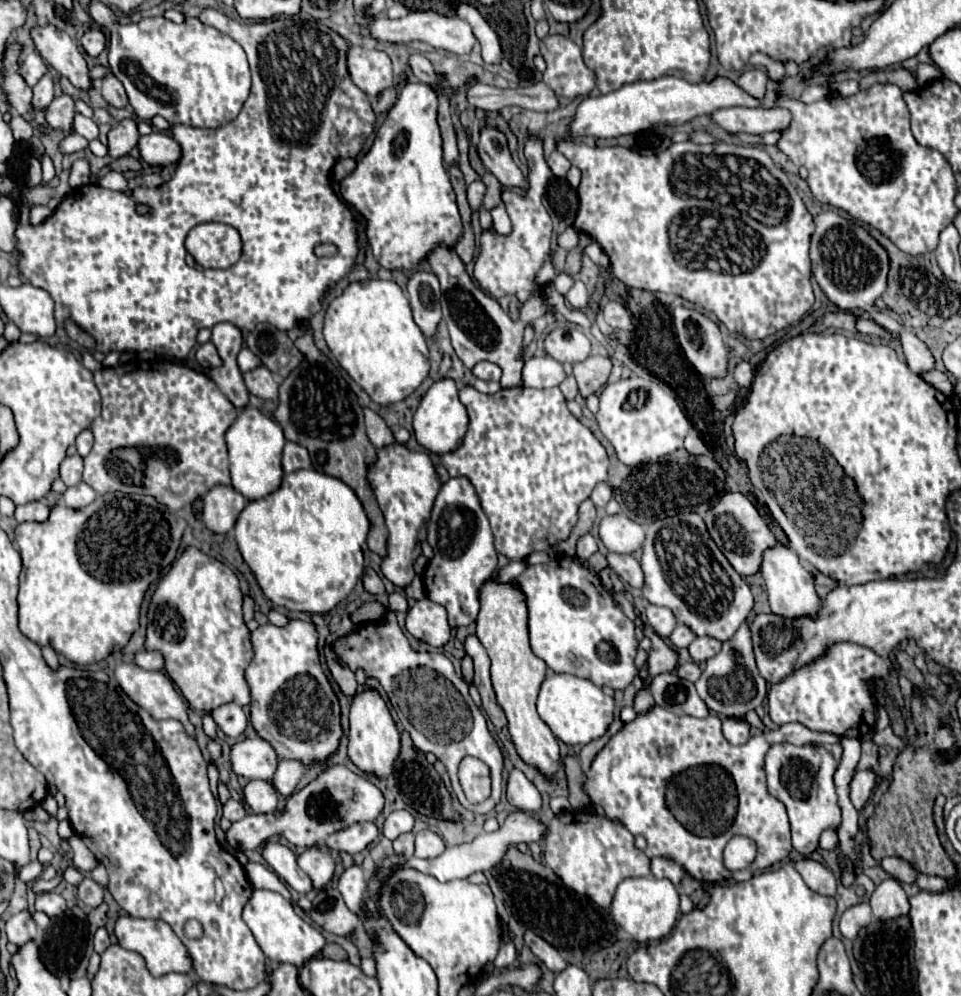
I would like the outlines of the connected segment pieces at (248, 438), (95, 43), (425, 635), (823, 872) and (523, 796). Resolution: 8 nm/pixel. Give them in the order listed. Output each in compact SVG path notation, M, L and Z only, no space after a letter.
M245 407L239 411L237 421L227 429L225 441L229 449L231 485L235 487L235 491L239 491L247 501L271 495L271 491L279 487L279 479L283 477L281 453L285 447L285 437L279 423L271 417L265 417L259 409Z
M89 29L81 37L81 45L91 57L97 57L103 51L103 47L105 47L105 33L101 29Z
M427 597L417 601L407 613L407 631L433 647L443 647L451 637L451 627L447 623L445 607L431 603Z
M803 859L795 863L797 871L801 873L801 877L805 879L805 883L819 895L835 895L837 889L837 877L833 875L833 871L817 861L811 859Z
M513 767L509 771L505 795L507 795L507 801L513 807L521 809L521 811L527 811L527 813L541 811L541 795L539 795L539 791L535 789L535 785L517 767Z

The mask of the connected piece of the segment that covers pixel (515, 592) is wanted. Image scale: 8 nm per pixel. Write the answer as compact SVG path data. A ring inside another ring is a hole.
M489 579L481 587L481 611L477 615L477 639L487 649L491 659L491 679L497 693L497 701L507 715L507 729L511 741L519 753L519 757L537 769L549 783L561 767L561 751L559 741L553 737L551 729L541 721L535 709L535 701L539 695L539 687L545 679L547 665L543 659L535 657L529 647L527 633L527 607L519 589L511 583L495 583Z

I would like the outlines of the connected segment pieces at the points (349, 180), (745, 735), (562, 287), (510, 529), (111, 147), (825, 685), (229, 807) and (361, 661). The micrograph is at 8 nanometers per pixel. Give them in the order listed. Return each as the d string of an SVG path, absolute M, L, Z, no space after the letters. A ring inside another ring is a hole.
M405 83L397 105L387 113L371 151L359 159L357 169L341 181L341 197L359 215L367 219L367 239L375 259L385 269L413 271L425 259L425 255L437 245L453 245L463 233L463 223L457 211L455 193L449 175L443 165L441 131L437 123L437 91L429 83Z
M723 719L723 735L733 745L743 745L749 739L749 723L745 719Z
M560 273L560 275L557 275L553 280L553 283L557 291L565 297L569 289L574 284L574 280L566 273Z
M467 385L459 391L459 397L469 413L467 433L457 449L441 455L441 461L451 477L465 475L473 483L481 507L489 517L495 549L509 559L521 561L533 551L545 551L567 539L577 523L577 509L581 501L591 495L597 483L607 479L609 459L595 435L571 415L561 389L511 387L485 395Z
M123 119L117 127L113 127L107 135L107 153L109 157L117 159L127 155L133 147L137 147L139 131L133 119Z
M835 643L819 659L793 671L781 683L771 685L769 717L775 725L799 721L813 731L827 731L839 737L861 737L875 723L875 701L871 697L869 681L883 677L891 667L889 659L875 657L867 647L855 643Z
M229 799L225 805L223 805L223 817L227 817L229 821L239 821L239 819L243 819L247 815L247 811L245 811L245 807L243 807L243 803L239 803L239 801L235 801L235 799Z
M401 593L389 595L387 615L383 617L383 623L361 623L353 633L335 641L333 649L353 671L357 667L363 667L369 677L377 677L381 681L385 695L391 699L391 704L404 730L409 731L415 747L421 751L435 753L437 759L447 767L459 803L473 813L489 813L495 809L495 805L501 799L501 769L503 769L501 749L491 737L481 709L473 703L467 683L461 677L457 677L453 663L441 653L413 651L401 627L397 625L395 611L407 611L407 599ZM467 755L481 759L491 769L493 791L491 797L479 805L471 805L465 799L461 785L457 781L457 767L461 759Z

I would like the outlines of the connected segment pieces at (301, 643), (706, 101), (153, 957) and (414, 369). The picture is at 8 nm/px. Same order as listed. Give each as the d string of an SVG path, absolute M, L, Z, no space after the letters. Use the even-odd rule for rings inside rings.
M291 619L285 627L261 625L251 633L255 657L245 671L251 687L251 725L261 739L271 743L281 759L297 759L305 765L325 763L339 747L341 709L339 699L319 663L319 633L311 621ZM289 685L289 709L279 713L275 697ZM323 687L323 701L321 701Z
M661 77L655 81L637 81L619 87L617 91L611 91L607 95L587 97L577 107L575 119L569 123L569 135L571 137L619 137L627 133L639 133L651 127L675 127L691 121L693 117L713 113L721 107L759 107L761 101L747 95L737 83L725 77L717 77L711 83L689 83L679 77Z
M119 917L115 923L115 937L121 947L137 951L153 977L161 977L167 973L193 973L191 971L191 959L187 959L187 947L183 947L181 939L163 923L161 919L135 919L135 917Z
M395 281L351 283L341 297L331 301L323 335L339 365L379 405L403 401L429 373L427 339L413 321L405 291Z

